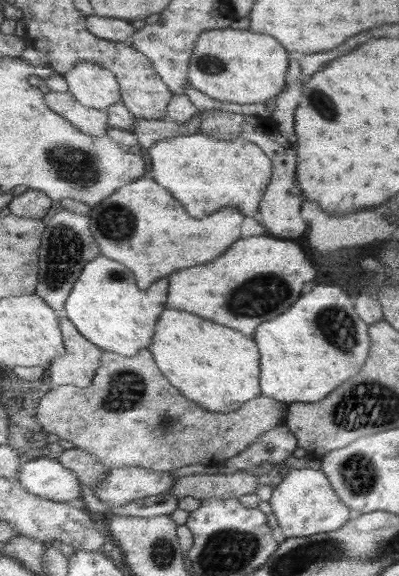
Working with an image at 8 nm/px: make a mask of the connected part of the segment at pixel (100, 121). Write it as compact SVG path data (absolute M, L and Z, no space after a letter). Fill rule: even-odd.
M50 90L45 93L46 103L60 116L81 128L91 136L106 136L110 129L109 112L95 107L86 107L72 93Z

